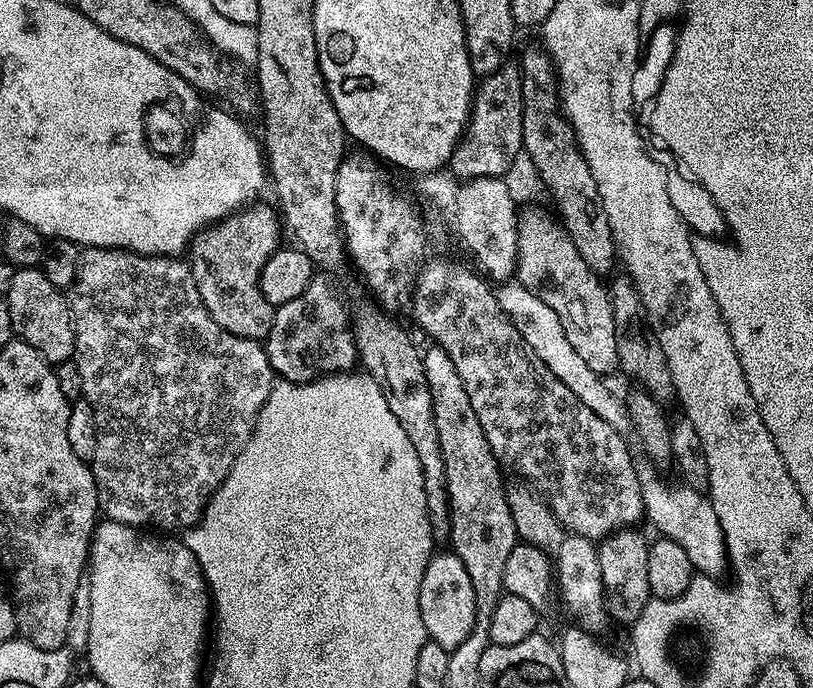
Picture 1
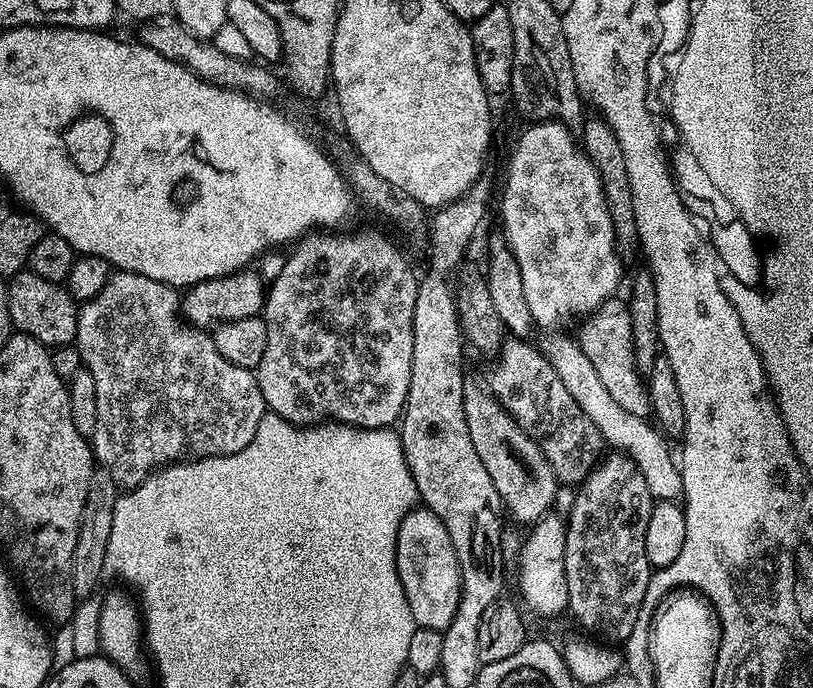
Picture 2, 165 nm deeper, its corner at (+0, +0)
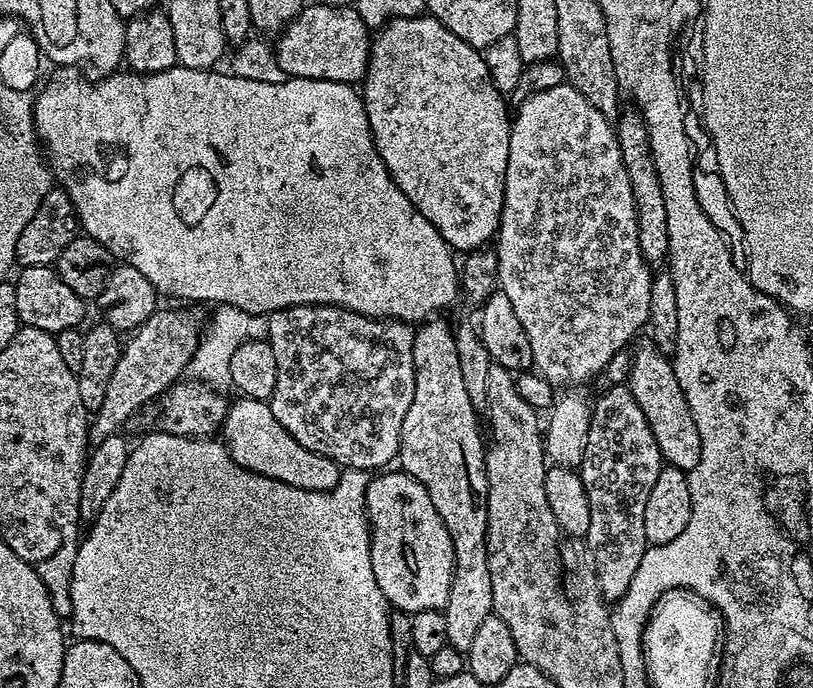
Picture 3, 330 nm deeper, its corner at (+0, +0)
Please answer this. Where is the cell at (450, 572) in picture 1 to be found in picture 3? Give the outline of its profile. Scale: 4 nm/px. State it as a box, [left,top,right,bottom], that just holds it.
[364,470,456,614]

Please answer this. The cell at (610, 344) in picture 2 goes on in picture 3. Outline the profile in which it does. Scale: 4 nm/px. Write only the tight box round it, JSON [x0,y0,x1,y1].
[626,342,702,474]

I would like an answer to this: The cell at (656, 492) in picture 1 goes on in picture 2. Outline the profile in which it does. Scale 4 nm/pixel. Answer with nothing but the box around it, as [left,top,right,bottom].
[538,330,684,501]

